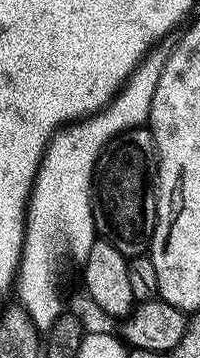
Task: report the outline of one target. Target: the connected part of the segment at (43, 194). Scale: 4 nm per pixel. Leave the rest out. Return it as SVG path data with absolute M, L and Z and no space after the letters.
M155 53L146 57L134 68L129 79L122 85L122 90L110 100L100 111L100 117L95 119L85 117L77 120L65 129L54 132L46 144L46 152L38 166L34 184L30 190L30 199L26 203L26 228L22 238L22 255L18 258L18 274L16 276L17 302L26 310L28 317L39 332L45 333L56 321L56 317L63 314L62 291L58 288L58 274L62 271L62 258L69 251L85 253L94 244L96 232L94 230L94 204L92 202L92 188L96 182L96 164L103 147L114 138L115 134L123 129L143 126L149 117L149 106L152 105L154 87L161 74L163 56Z

